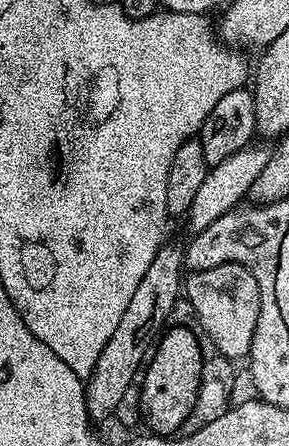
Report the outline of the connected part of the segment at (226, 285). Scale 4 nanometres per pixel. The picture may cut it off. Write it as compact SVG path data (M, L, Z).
M223 263L214 269L191 272L183 284L182 291L186 296L186 303L188 299L197 321L200 322L201 328L199 327L199 330L214 341L226 358L233 361L239 361L240 358L243 360L252 347L254 329L258 325L258 317L260 316L260 286L258 281L254 281L252 274L240 263Z

